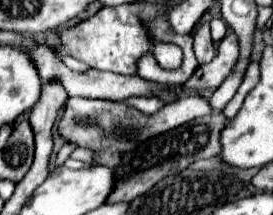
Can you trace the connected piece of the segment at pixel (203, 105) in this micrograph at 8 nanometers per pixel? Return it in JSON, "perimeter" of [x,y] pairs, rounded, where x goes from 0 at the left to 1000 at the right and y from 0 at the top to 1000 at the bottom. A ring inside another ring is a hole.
{"perimeter":[[[670,447],[670,465],[648,465],[634,484],[597,493],[582,521],[560,540],[524,540],[524,521],[495,521],[495,502],[465,502],[458,484],[436,474],[399,474],[399,465],[326,465],[326,456],[253,456],[238,493],[238,530],[216,567],[216,623],[245,660],[275,660],[297,688],[333,688],[363,716],[363,753],[421,781],[436,763],[436,726],[451,707],[473,707],[524,651],[597,623],[626,595],[648,595],[663,577],[685,577],[714,549],[780,530],[780,502],[758,465],[736,447]]]}

